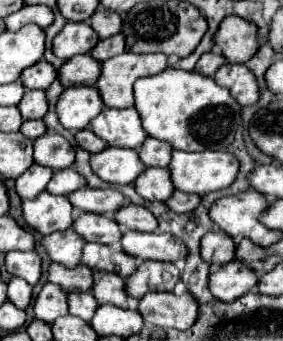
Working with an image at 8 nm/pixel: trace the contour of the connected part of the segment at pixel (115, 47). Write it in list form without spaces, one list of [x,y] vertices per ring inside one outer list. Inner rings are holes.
[[[118,33],[118,35],[112,35],[108,39],[100,39],[96,49],[92,49],[90,55],[98,61],[106,61],[110,57],[116,57],[116,55],[124,53],[124,51],[126,51],[126,37],[122,33]]]

